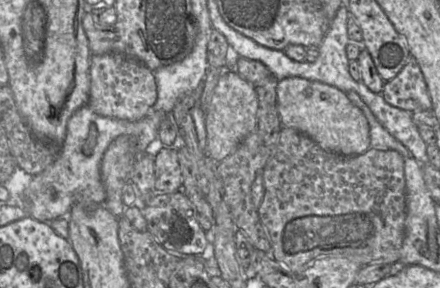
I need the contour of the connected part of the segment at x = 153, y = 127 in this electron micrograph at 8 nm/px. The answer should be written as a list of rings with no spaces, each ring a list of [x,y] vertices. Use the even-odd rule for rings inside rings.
[[[88,105],[77,109],[67,123],[64,142],[59,156],[41,173],[33,176],[23,193],[23,207],[28,214],[41,222],[50,223],[58,218],[67,218],[76,202],[104,205],[105,189],[100,177],[100,164],[108,146],[121,135],[135,139],[137,154],[143,154],[147,146],[158,136],[161,121],[167,113],[149,112],[137,121],[120,120],[101,116]]]

